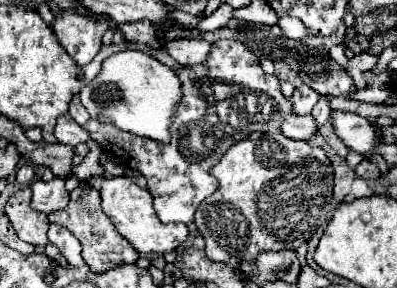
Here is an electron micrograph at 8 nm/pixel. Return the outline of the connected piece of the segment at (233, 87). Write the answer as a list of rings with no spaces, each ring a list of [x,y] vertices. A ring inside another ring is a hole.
[[[218,40],[212,44],[210,54],[196,66],[184,66],[176,72],[182,78],[182,102],[172,124],[172,142],[162,146],[148,138],[132,138],[106,122],[86,122],[86,132],[98,142],[106,154],[124,158],[122,162],[138,170],[146,180],[146,190],[154,198],[154,210],[160,222],[184,222],[194,220],[194,212],[216,188],[218,182],[210,174],[220,162],[222,154],[240,140],[246,140],[254,132],[268,132],[280,126],[286,114],[290,114],[290,100],[280,92],[280,82],[274,74],[266,74],[260,60],[238,40]]]

